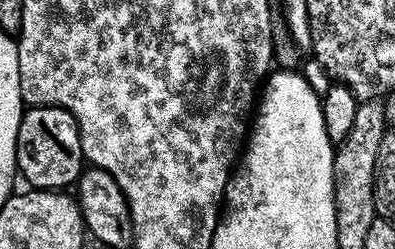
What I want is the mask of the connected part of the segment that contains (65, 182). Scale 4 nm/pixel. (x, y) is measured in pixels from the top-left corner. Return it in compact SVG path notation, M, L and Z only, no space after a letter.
M34 105L24 110L16 140L16 168L32 189L64 191L75 186L86 168L80 125L76 116L57 105Z

